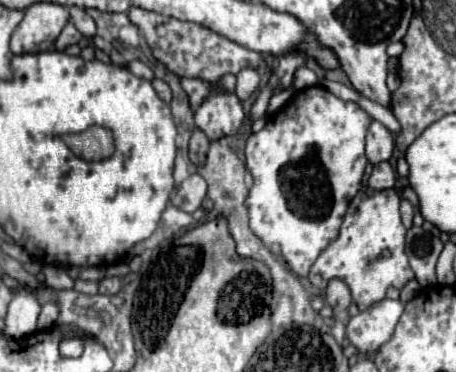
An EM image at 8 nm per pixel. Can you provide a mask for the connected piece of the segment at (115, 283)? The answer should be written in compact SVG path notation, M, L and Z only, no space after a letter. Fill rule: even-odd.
M106 277L100 281L100 293L102 295L116 295L122 287L122 281L118 277Z

